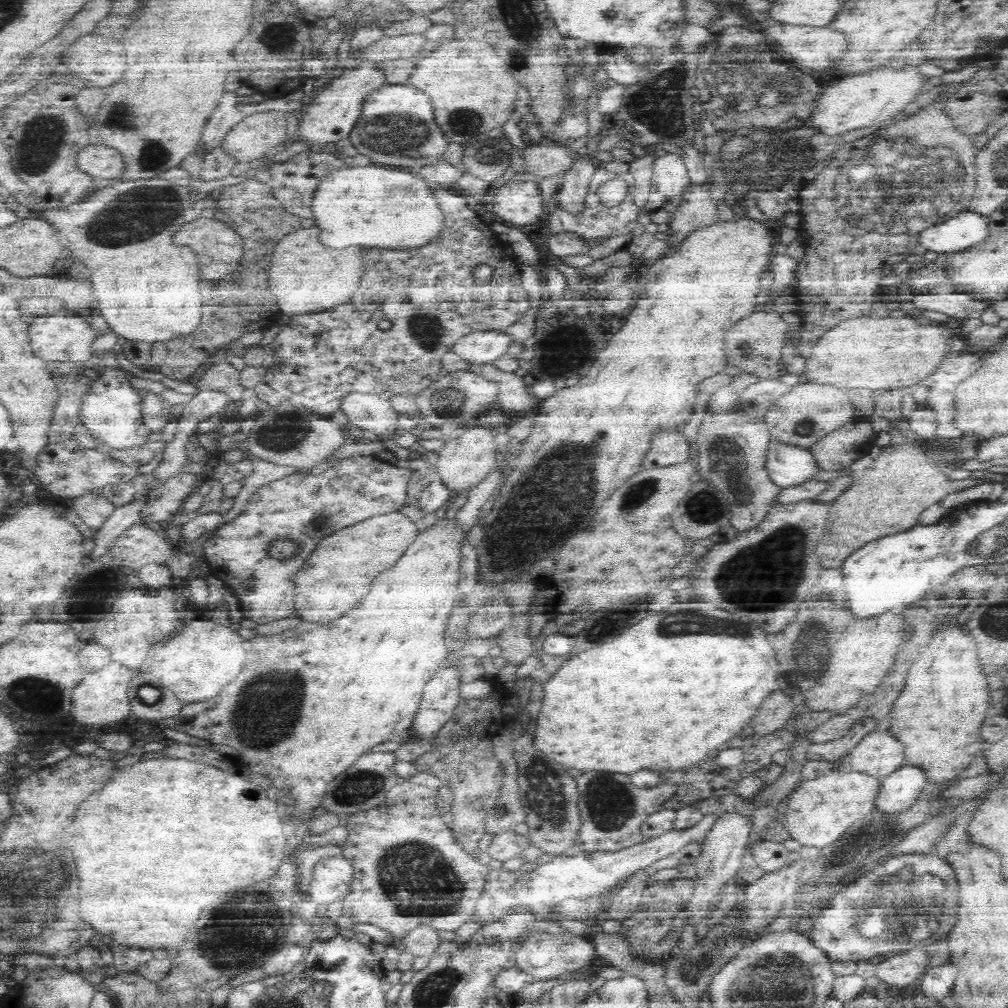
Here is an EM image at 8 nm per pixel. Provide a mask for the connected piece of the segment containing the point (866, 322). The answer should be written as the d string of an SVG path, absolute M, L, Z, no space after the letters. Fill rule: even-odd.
M852 316L848 320L840 321L838 326L830 328L828 332L824 332L818 340L812 344L813 348L808 354L808 358L804 359L804 372L795 375L788 372L783 372L777 378L773 378L774 382L778 384L784 384L784 386L790 386L790 390L802 382L810 382L810 384L826 384L826 386L836 386L836 390L842 390L844 392L844 398L848 398L848 404L852 406L852 418L859 416L866 416L869 418L876 418L874 416L874 406L876 406L876 398L886 394L886 392L892 392L892 390L898 390L900 392L900 417L890 418L890 421L886 422L886 430L891 434L892 444L902 444L906 440L905 431L910 429L908 424L910 414L917 409L919 405L922 405L926 401L928 395L928 389L924 386L920 386L918 382L922 378L926 378L940 362L940 358L950 352L948 350L948 344L946 340L951 338L950 330L948 328L938 328L938 326L920 326L916 320L912 318L870 318L870 316Z

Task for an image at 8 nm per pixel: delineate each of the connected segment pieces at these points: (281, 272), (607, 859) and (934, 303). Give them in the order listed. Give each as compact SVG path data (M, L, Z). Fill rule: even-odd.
M312 224L311 227L304 227L286 234L273 249L272 262L269 262L268 280L273 296L278 298L280 312L290 316L304 314L304 312L320 312L326 308L334 308L336 304L350 302L352 294L360 286L360 278L364 272L362 256L356 246L348 246L344 250L350 252L338 252L334 248L328 248L318 238L319 228ZM344 254L348 254L350 266L346 264L344 272L340 272L340 264L328 264L328 260L344 262Z
M718 816L704 817L697 826L687 832L668 832L656 838L641 839L621 849L579 850L556 856L551 862L539 863L530 872L521 869L510 871L496 866L487 872L482 890L475 898L473 910L467 920L478 924L481 928L486 928L494 922L502 922L504 918L508 918L520 910L536 916L538 908L540 908L540 912L544 912L548 902L562 902L564 898L588 900L592 896L600 896L622 884L625 879L641 868L646 868L649 864L654 864L654 862L675 853L680 847L694 841L702 842L704 836L714 826L716 818Z
M946 292L946 294L916 294L912 298L912 304L918 310L934 310L942 312L948 316L970 316L970 318L980 318L984 308L988 308L989 303L972 300L966 294L956 294L956 292Z

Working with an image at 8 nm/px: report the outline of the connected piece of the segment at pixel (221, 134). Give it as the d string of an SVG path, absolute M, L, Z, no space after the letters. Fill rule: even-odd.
M234 90L224 92L224 96L218 102L218 108L212 111L204 128L201 142L206 142L204 144L206 152L222 145L228 131L250 114L254 114L254 106L244 106L244 104L238 102L238 96L236 96Z

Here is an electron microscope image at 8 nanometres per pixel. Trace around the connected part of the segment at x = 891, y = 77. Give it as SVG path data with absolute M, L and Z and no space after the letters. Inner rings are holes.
M904 64L902 68L876 68L866 74L848 76L822 90L818 106L814 106L812 122L826 134L840 134L846 130L862 128L890 118L904 110L926 86L932 84L932 77L926 76L920 65Z

